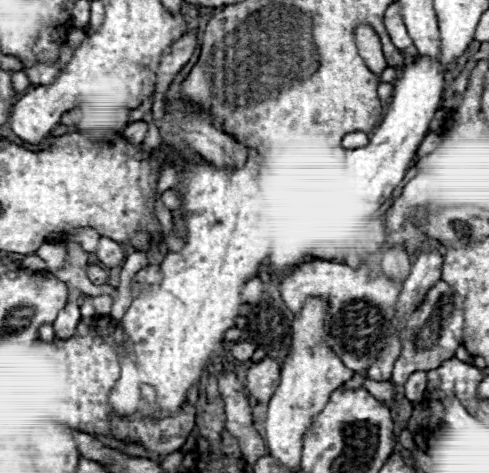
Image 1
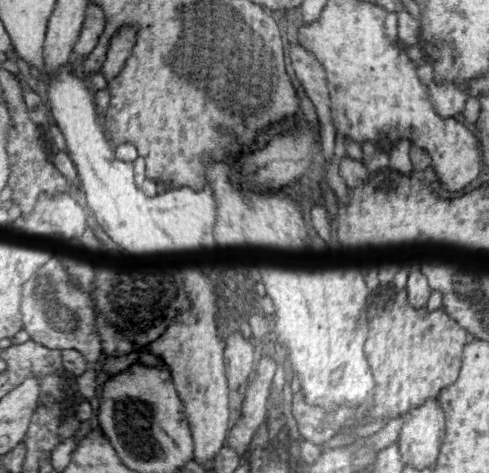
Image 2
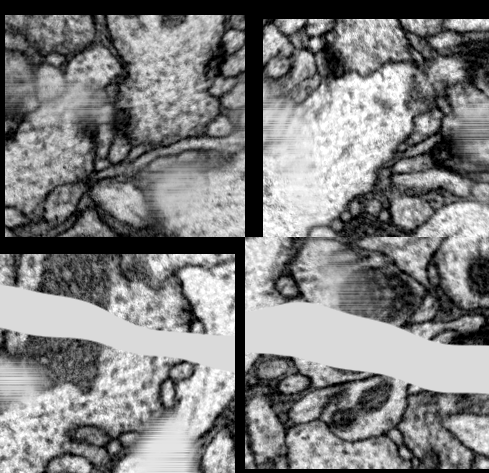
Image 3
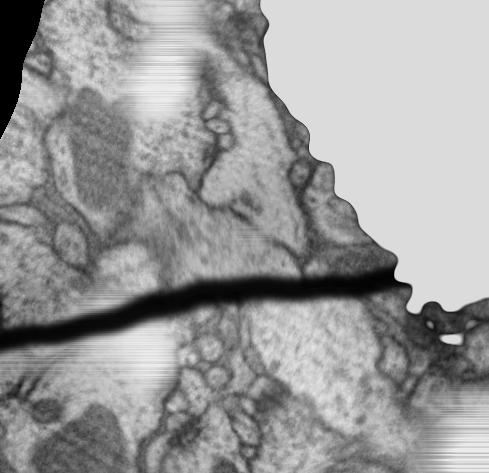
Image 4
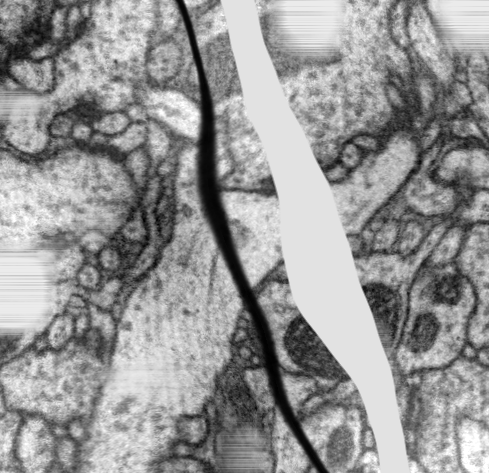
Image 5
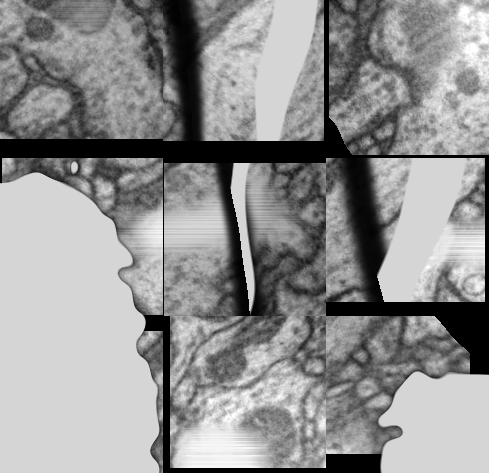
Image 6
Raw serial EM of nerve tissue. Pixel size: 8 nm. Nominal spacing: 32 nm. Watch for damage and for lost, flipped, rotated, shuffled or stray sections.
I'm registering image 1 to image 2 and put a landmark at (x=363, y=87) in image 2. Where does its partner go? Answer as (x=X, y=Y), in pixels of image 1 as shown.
(x=123, y=66)

